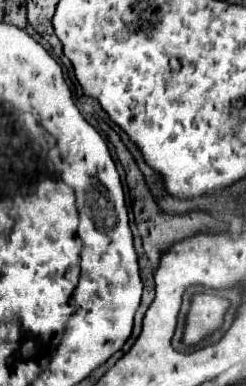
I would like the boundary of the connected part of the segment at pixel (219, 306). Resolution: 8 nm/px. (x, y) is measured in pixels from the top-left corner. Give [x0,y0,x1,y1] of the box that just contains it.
[184,295,228,345]

